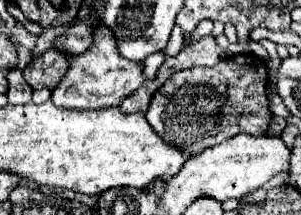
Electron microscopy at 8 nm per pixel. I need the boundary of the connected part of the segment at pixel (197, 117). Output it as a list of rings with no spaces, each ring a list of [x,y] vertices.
[[[232,55],[214,67],[186,69],[174,73],[152,97],[146,119],[168,145],[198,155],[236,133],[264,135],[270,123],[268,107],[268,67],[252,55]]]

